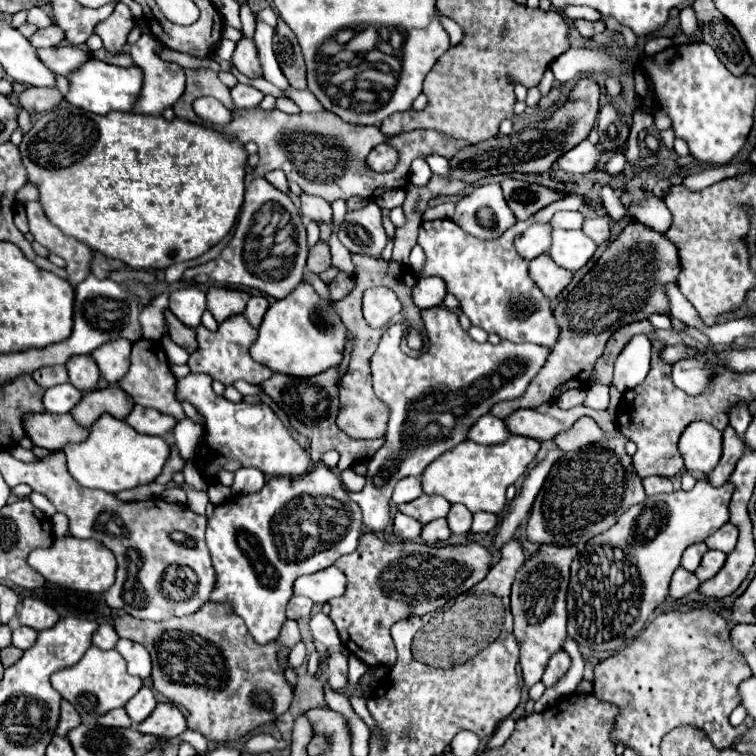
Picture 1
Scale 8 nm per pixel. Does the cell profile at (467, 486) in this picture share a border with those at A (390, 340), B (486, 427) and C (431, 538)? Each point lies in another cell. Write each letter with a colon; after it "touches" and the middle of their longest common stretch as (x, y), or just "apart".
A: touches (442, 454)
B: touches (488, 444)
C: apart

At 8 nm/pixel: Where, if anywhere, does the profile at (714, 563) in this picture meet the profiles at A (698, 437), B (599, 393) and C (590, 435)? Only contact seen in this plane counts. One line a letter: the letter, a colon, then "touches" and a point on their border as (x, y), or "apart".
A: apart
B: apart
C: apart

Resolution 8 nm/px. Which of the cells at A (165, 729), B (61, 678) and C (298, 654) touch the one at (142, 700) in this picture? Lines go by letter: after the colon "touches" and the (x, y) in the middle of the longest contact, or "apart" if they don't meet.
A: touches (149, 715)
B: touches (133, 696)
C: apart

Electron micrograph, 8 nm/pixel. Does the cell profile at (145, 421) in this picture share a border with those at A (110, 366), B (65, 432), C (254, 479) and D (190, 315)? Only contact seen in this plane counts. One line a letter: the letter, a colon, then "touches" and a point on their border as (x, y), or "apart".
A: apart
B: apart
C: apart
D: apart

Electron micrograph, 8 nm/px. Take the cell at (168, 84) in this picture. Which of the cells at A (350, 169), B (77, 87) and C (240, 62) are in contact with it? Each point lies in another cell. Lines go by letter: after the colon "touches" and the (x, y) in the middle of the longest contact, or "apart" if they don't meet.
A: touches (184, 78)
B: touches (141, 84)
C: apart

